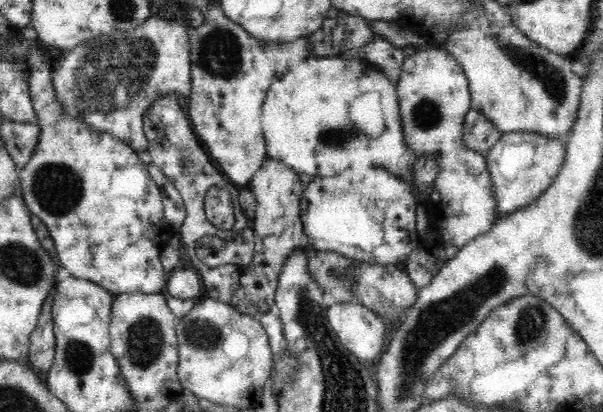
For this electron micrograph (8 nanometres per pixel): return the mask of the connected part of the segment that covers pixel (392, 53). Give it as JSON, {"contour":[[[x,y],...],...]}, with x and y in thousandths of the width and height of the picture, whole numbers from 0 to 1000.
{"contour":[[[627,87],[620,102],[600,112],[604,126],[602,146],[633,172],[655,206],[667,180],[667,158],[672,143],[667,114],[640,100],[637,90]]]}

